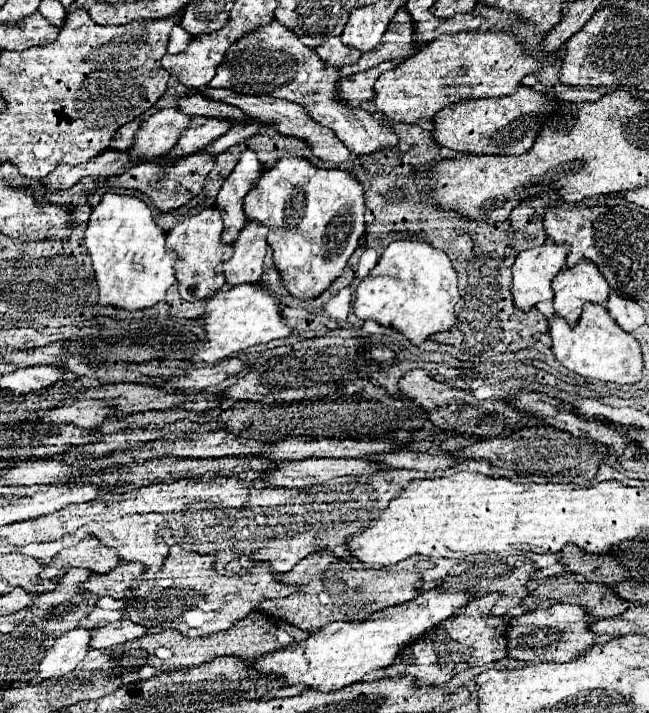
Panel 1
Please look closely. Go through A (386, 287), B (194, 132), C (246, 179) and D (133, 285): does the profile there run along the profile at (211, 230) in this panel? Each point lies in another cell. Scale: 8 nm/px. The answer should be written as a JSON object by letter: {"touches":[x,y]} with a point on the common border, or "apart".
{"A":"apart","B":"apart","C":{"touches":[222,225]},"D":{"touches":[176,257]}}

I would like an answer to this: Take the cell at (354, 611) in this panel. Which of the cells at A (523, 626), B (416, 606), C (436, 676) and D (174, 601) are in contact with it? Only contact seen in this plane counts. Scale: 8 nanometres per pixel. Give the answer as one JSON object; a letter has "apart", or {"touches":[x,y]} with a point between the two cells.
{"A":"apart","B":{"touches":[367,616]},"C":"apart","D":{"touches":[280,597]}}

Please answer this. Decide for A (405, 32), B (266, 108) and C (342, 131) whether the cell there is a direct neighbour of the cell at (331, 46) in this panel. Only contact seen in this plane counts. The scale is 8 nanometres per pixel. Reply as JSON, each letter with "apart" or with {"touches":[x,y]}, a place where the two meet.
{"A":{"touches":[351,63]},"B":"apart","C":{"touches":[324,61]}}

